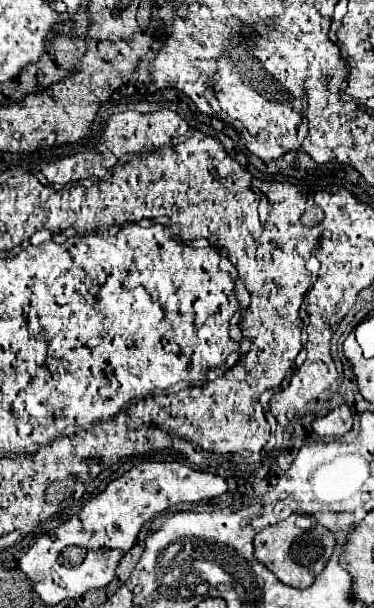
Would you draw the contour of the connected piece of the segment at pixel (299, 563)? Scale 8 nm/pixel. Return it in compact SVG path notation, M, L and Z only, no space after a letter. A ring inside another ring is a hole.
M291 514L267 526L255 536L255 558L263 562L281 582L293 588L307 588L323 572L335 548L335 534L321 526L313 514Z

